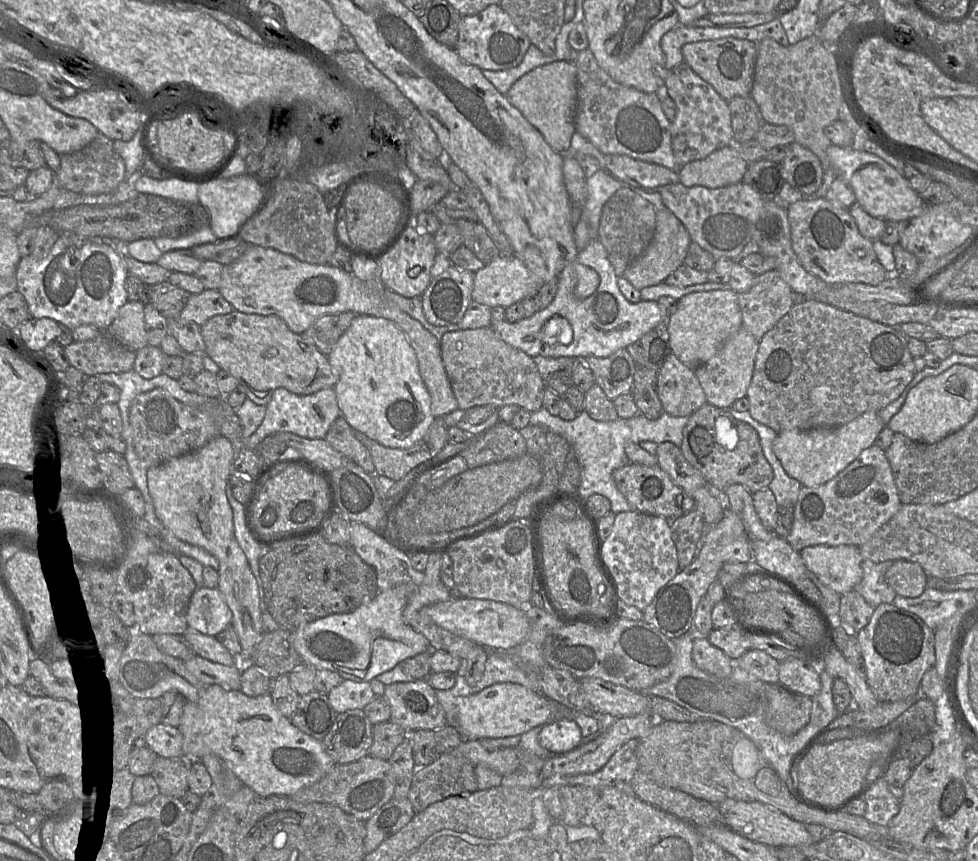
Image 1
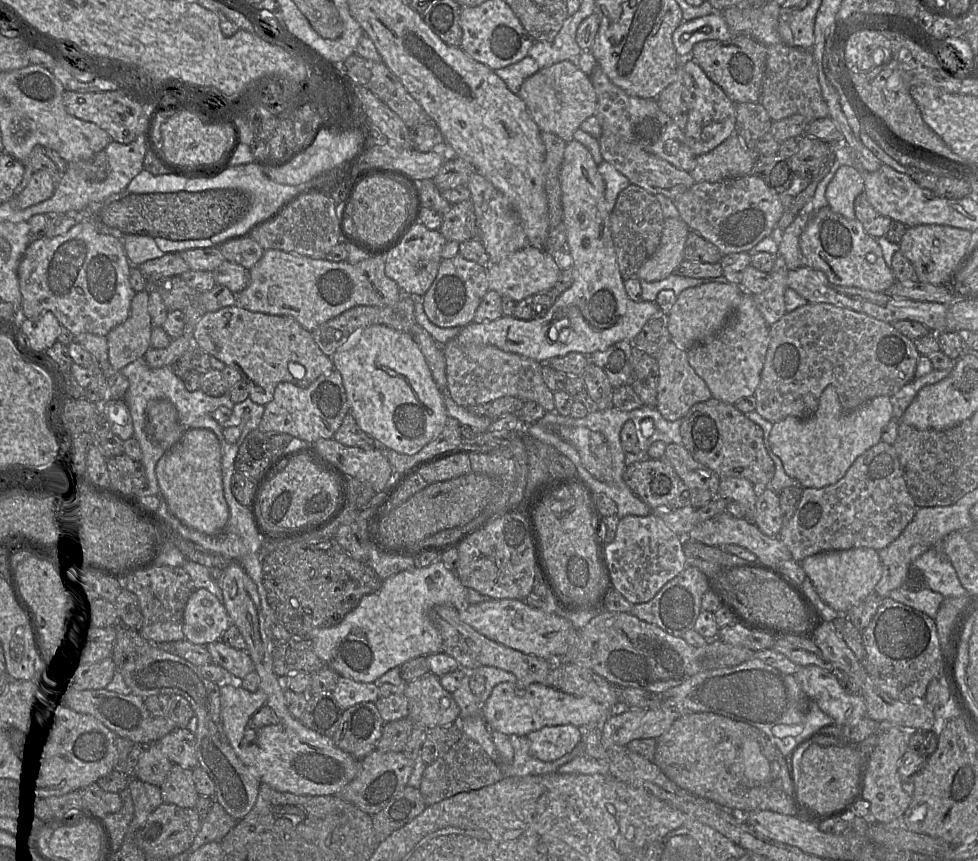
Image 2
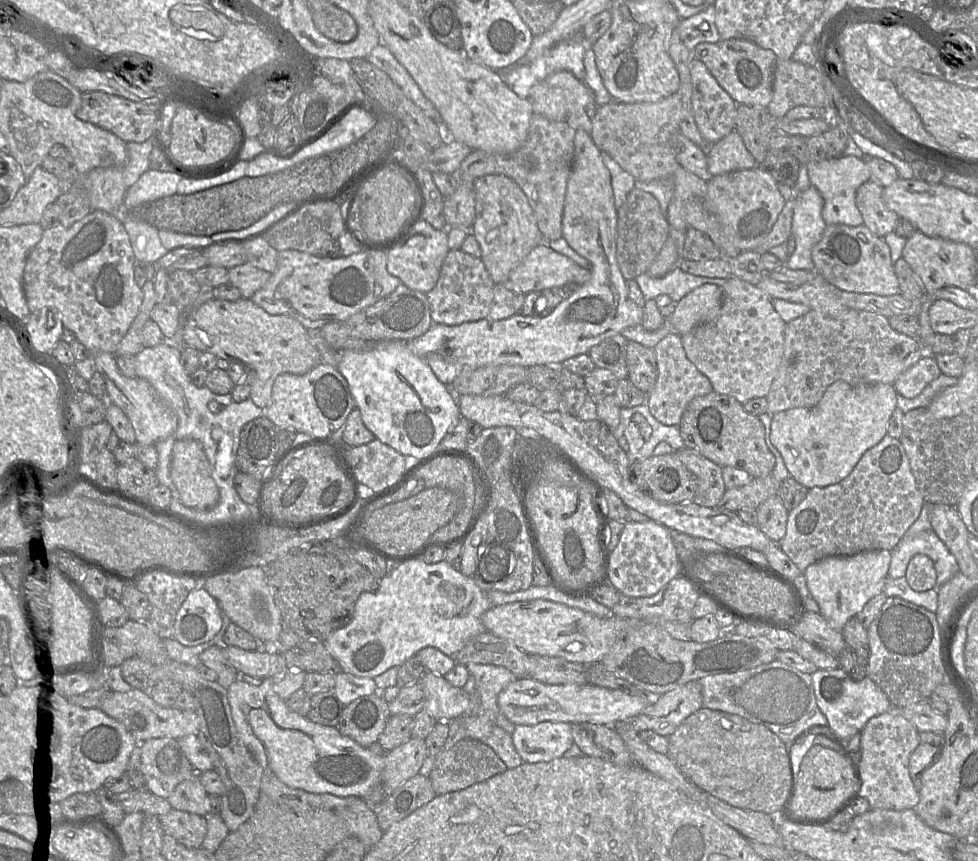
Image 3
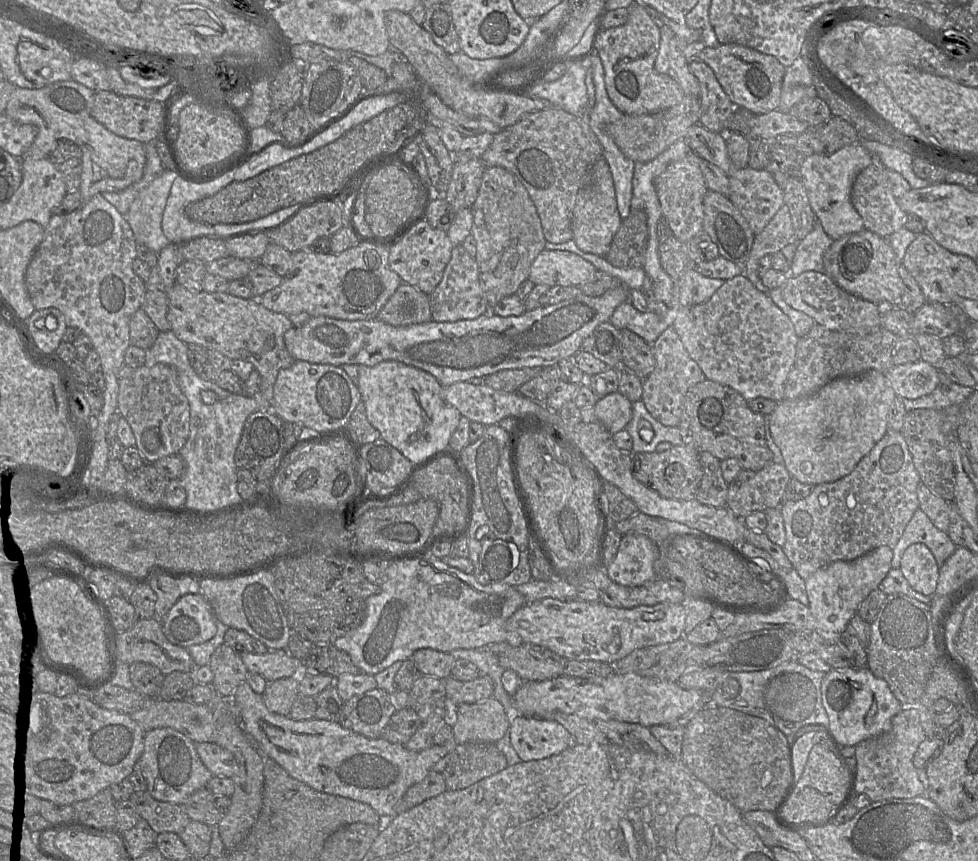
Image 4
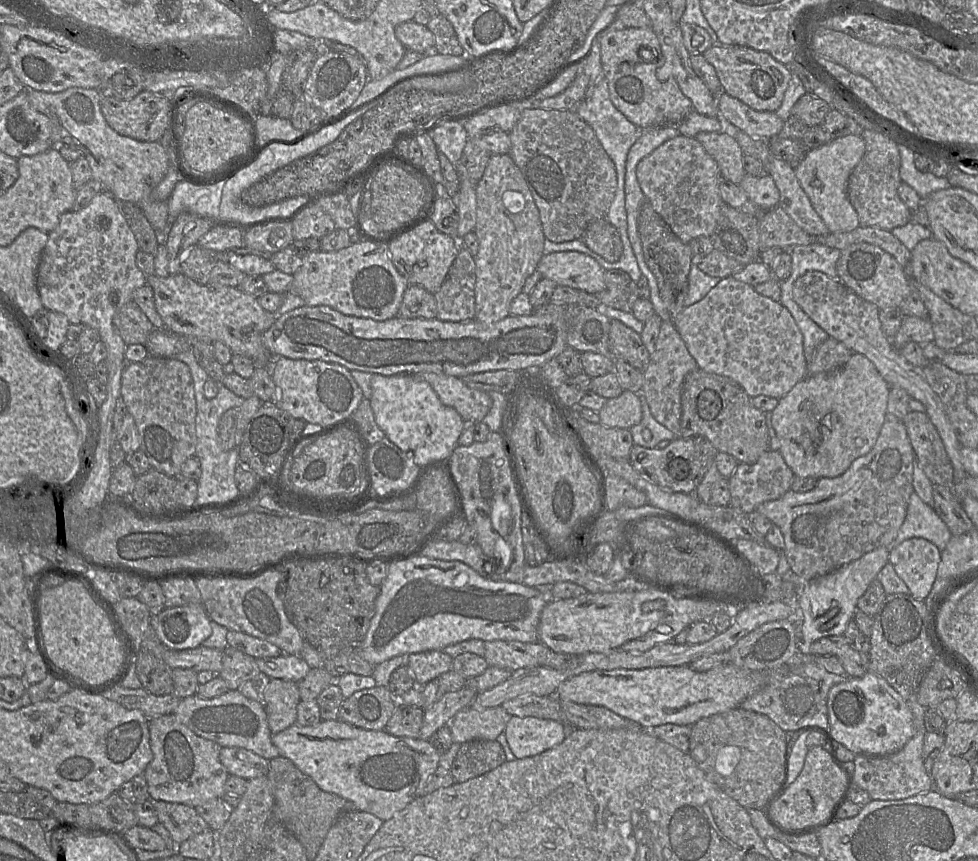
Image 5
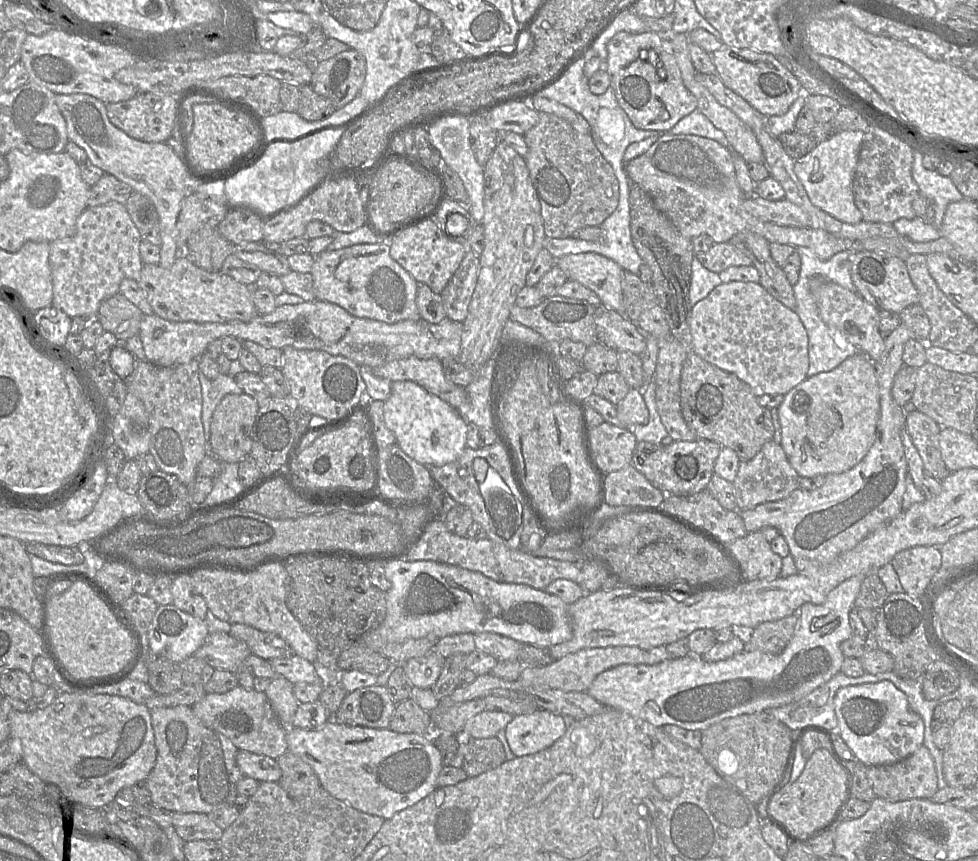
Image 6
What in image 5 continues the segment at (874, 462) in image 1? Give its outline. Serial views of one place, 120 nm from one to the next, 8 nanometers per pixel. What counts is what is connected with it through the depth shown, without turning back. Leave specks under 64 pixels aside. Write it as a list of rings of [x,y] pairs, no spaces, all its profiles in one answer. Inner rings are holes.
[[[886,413],[884,424],[872,450],[856,459],[849,469],[835,478],[819,478],[816,487],[809,492],[789,490],[781,498],[759,505],[755,511],[764,515],[782,532],[783,550],[791,570],[805,582],[858,560],[863,555],[889,546],[902,526],[913,488],[915,454],[905,425],[896,416]]]

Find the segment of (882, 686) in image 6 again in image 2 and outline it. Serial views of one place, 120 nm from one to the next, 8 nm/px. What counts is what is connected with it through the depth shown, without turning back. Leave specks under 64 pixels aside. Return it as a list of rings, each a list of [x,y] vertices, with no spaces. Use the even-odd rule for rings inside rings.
[[[806,665],[793,675],[804,693],[833,718],[835,724],[856,724],[866,717],[864,699],[860,695],[847,693],[832,672]]]

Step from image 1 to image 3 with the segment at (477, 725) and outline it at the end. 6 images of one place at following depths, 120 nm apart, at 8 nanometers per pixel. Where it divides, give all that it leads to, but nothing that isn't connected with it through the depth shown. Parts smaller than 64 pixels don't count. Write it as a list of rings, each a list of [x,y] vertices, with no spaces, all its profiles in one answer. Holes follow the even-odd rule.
[[[531,677],[517,678],[498,695],[498,706],[515,725],[535,725],[545,721],[591,723],[614,726],[643,712],[648,706],[645,694],[603,688],[591,683],[550,685]]]

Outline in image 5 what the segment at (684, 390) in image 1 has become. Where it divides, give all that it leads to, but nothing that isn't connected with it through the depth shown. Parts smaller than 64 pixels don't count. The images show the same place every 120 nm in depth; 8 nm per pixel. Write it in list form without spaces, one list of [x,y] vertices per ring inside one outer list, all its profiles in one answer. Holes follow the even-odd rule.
[[[663,321],[655,350],[650,355],[649,363],[643,371],[642,392],[656,421],[677,437],[680,437],[681,395],[684,378],[697,368],[695,359],[689,353],[673,322]]]

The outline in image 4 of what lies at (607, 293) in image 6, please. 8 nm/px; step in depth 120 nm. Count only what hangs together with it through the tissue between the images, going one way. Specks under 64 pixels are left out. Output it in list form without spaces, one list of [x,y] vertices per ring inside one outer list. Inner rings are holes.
[[[542,250],[533,261],[528,279],[549,287],[581,286],[590,281],[597,269],[570,251]]]

